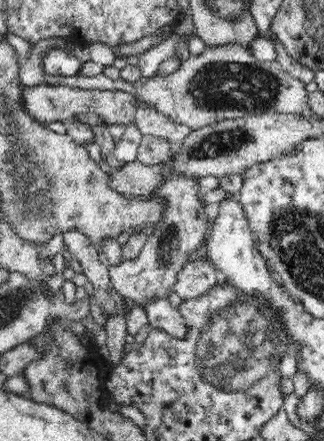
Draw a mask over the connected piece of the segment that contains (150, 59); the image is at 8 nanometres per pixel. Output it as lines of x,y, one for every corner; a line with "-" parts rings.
171,30
171,34
163,42
153,45
140,55
132,55
126,59
127,65
135,65
141,69
141,77
152,77
164,60
173,58
176,46
179,42
179,34

